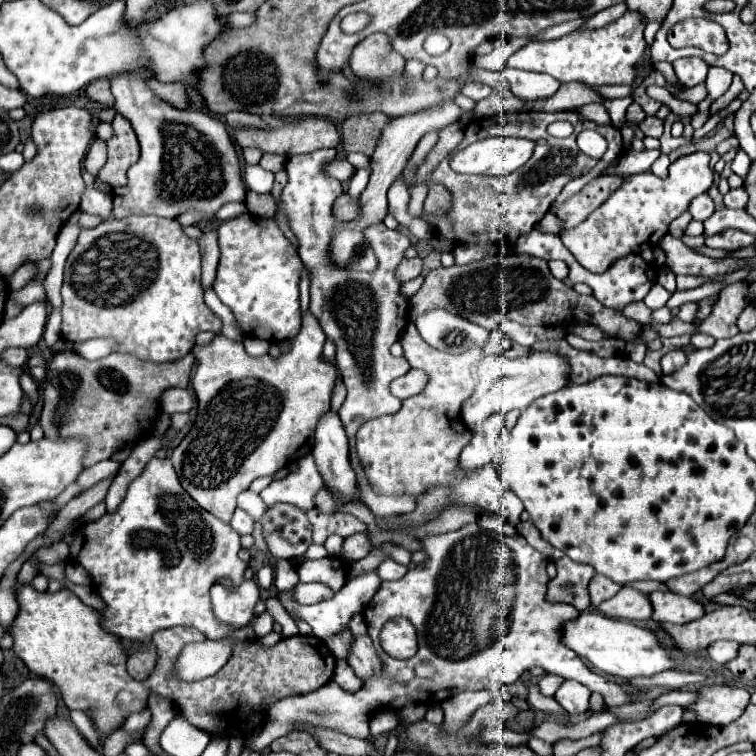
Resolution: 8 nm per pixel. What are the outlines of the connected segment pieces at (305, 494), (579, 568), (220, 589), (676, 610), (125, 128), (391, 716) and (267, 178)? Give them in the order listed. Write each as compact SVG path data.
M306 455L300 463L300 469L294 473L288 473L284 479L272 481L262 493L262 501L266 505L274 503L290 503L304 511L314 507L314 495L322 487L322 477L316 471L316 465L312 461L312 455Z
M562 557L556 561L558 575L548 585L548 597L556 601L568 601L578 611L586 611L590 607L586 585L592 579L594 569L590 565L568 561L568 559L570 557Z
M244 579L236 587L214 583L210 589L214 615L232 627L244 627L252 619L252 609L260 599L260 587L254 579Z
M654 591L650 593L654 607L654 621L664 623L690 623L704 617L704 605L692 597L684 597L672 591Z
M116 113L112 121L114 135L106 141L108 143L108 161L100 169L98 179L108 183L110 187L122 187L126 183L126 171L134 165L140 157L140 145L130 121Z
M380 711L380 713L374 713L372 715L372 721L370 721L370 733L376 737L380 733L388 733L392 729L398 727L398 717L394 711Z
M246 165L244 169L244 181L248 189L256 193L270 193L274 185L274 173L264 171L260 165Z

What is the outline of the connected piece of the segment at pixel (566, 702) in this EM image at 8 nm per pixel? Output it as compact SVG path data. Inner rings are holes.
M564 681L560 689L554 693L554 699L570 713L570 715L584 715L590 709L590 689L578 681Z

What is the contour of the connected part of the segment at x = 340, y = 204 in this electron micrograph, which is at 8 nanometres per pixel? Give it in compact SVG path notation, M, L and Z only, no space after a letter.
M342 193L336 199L336 215L342 221L354 221L354 219L358 219L360 217L360 203L358 203L358 199L350 197L348 193Z

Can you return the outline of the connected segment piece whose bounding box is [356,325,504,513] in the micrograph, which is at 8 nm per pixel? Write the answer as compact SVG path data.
M414 325L406 327L400 343L410 365L424 369L430 381L420 395L402 401L402 409L398 413L366 421L358 429L356 449L366 477L382 495L410 493L412 497L416 497L432 485L450 485L454 487L456 503L468 503L498 513L504 485L498 473L486 473L492 465L468 475L464 475L458 467L458 455L472 439L472 433L460 421L460 405L474 393L478 379L476 367L482 361L482 349L472 347L458 355L432 349L420 337Z

